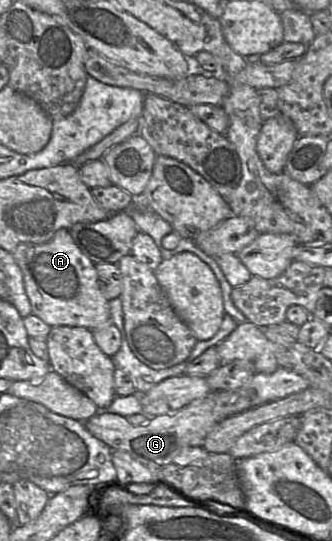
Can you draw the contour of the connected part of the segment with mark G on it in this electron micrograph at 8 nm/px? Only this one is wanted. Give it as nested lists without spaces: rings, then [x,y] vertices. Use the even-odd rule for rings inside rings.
[[[279,368],[272,374],[255,373],[248,383],[237,389],[212,391],[206,397],[195,400],[174,413],[150,417],[144,425],[132,425],[126,417],[107,411],[99,411],[83,423],[91,434],[112,450],[123,450],[151,471],[160,471],[173,463],[174,457],[182,448],[202,447],[208,433],[222,420],[309,387],[310,382],[300,374]]]

